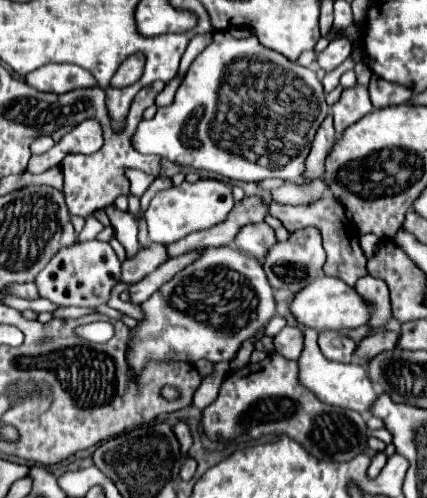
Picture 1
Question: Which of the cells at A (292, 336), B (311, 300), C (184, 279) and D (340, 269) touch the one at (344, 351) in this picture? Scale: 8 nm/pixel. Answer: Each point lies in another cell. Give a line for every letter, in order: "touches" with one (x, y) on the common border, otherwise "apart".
A: apart
B: touches (332, 330)
C: apart
D: apart

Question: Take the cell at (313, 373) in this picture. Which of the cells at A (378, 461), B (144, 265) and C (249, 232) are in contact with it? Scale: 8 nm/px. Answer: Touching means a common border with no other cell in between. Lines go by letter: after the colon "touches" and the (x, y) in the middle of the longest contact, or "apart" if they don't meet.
A: apart
B: apart
C: apart

